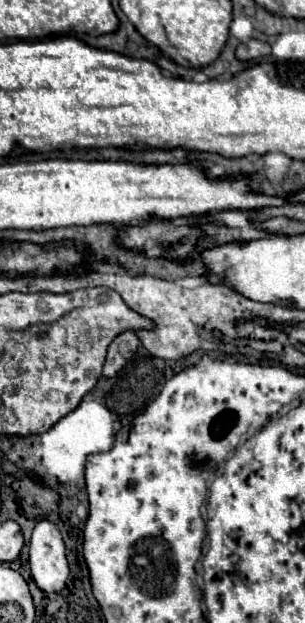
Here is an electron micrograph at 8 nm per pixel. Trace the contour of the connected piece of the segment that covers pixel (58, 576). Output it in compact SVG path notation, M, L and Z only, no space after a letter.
M40 521L30 539L30 569L36 585L46 591L62 591L66 587L70 567L60 531L50 521Z

